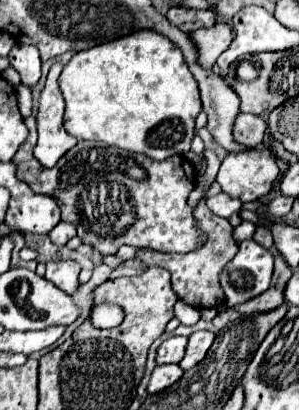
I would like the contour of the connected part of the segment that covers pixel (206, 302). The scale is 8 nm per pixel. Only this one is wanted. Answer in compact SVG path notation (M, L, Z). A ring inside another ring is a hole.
M205 196L197 202L197 206L193 208L193 214L195 214L195 222L197 222L199 232L205 232L205 236L207 236L207 240L199 248L195 248L187 254L163 254L163 252L139 248L135 258L141 260L147 268L161 266L161 268L169 270L171 272L171 286L181 302L195 306L195 308L213 308L213 306L223 304L223 288L219 286L219 274L221 274L223 266L237 254L239 246L231 238L231 224L225 218L219 218L207 210Z

